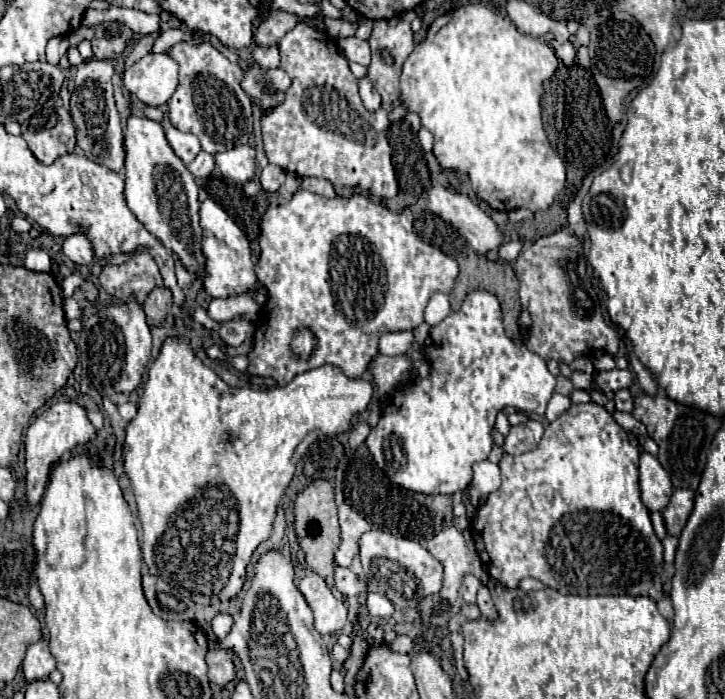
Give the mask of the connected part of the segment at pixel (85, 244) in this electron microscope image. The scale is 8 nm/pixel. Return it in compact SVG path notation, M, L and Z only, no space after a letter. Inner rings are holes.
M76 232L68 236L62 244L62 252L76 264L92 264L94 260L94 250L84 232Z

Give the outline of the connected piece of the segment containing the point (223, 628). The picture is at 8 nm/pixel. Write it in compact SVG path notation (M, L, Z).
M218 614L212 620L212 630L214 630L216 638L224 638L230 632L230 626L232 626L232 618L226 616L226 614Z

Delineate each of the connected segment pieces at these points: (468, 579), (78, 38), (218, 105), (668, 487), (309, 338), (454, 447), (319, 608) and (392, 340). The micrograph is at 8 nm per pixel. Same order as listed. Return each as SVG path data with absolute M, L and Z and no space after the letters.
M466 574L466 576L462 576L462 584L464 584L464 592L470 592L470 600L466 600L466 602L474 604L476 602L476 592L480 588L480 580L472 574Z
M80 26L70 32L68 39L70 46L77 47L82 40L90 40L94 36L94 30L90 27Z
M188 42L174 44L168 54L180 64L180 84L174 96L168 100L168 118L182 130L192 132L200 138L202 150L216 154L230 150L236 140L242 136L238 118L248 118L248 132L252 120L252 102L248 94L240 88L242 70L238 64L232 64L224 54L220 54L210 42L192 46Z
M648 452L640 454L640 490L648 510L664 510L672 496L672 482L658 458Z
M300 328L300 330L294 334L290 348L292 348L292 352L294 352L296 358L308 360L308 358L312 356L316 344L318 344L318 340L316 340L314 332L310 332L310 328Z
M484 290L470 292L458 312L452 312L438 326L430 328L424 352L432 364L432 374L426 380L418 380L416 386L410 384L392 396L378 426L368 434L366 446L378 468L394 484L420 494L450 496L466 490L472 482L472 466L488 458L494 444L490 432L496 414L506 406L514 406L522 412L544 416L546 404L554 394L556 378L548 372L546 362L538 354L530 352L526 346L514 344L504 334L500 302L494 294Z
M308 572L300 580L298 590L302 592L302 596L306 598L306 602L310 604L310 608L314 612L316 630L322 636L338 634L344 628L346 614L348 614L346 604L342 600L334 598L334 594L330 592L330 588L326 586L326 582L318 574Z
M388 332L380 338L380 352L386 356L406 354L412 348L414 332Z

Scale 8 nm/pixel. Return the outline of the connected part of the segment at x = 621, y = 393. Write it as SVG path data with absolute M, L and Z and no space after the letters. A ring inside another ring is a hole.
M626 388L624 390L618 390L614 394L614 404L616 404L616 410L632 412L632 396L630 396L630 392Z

